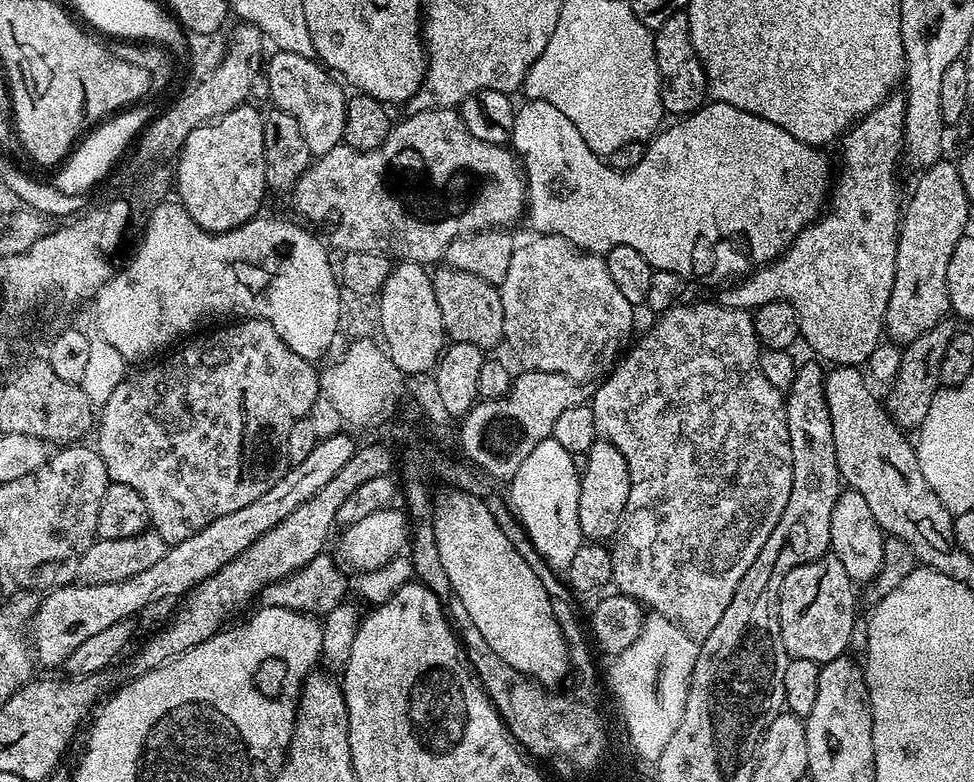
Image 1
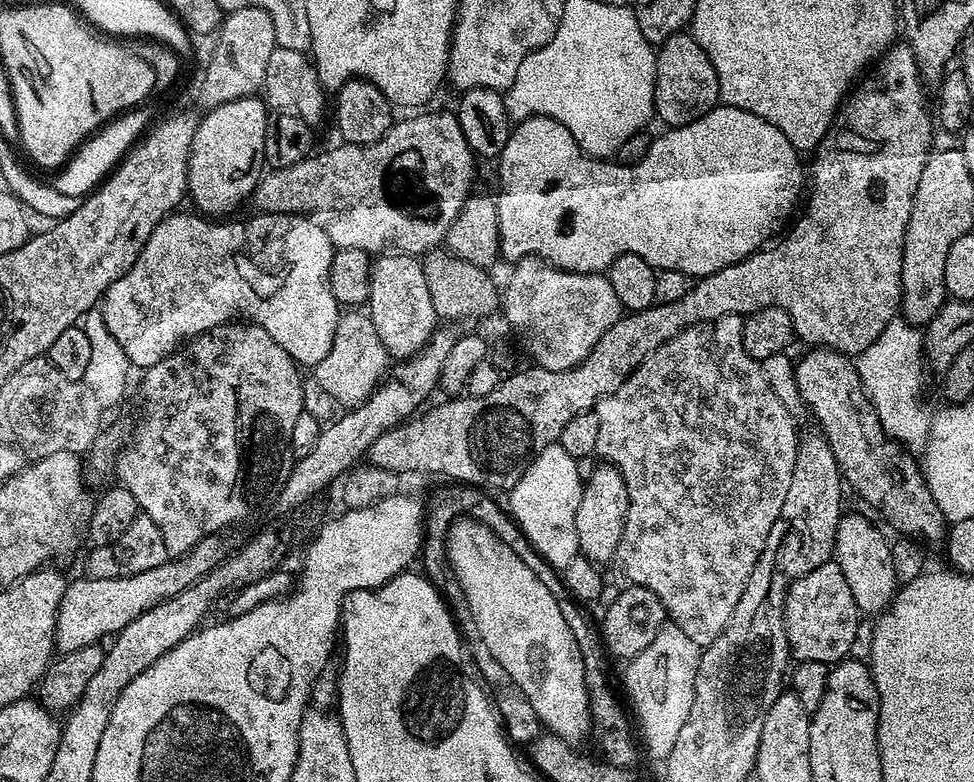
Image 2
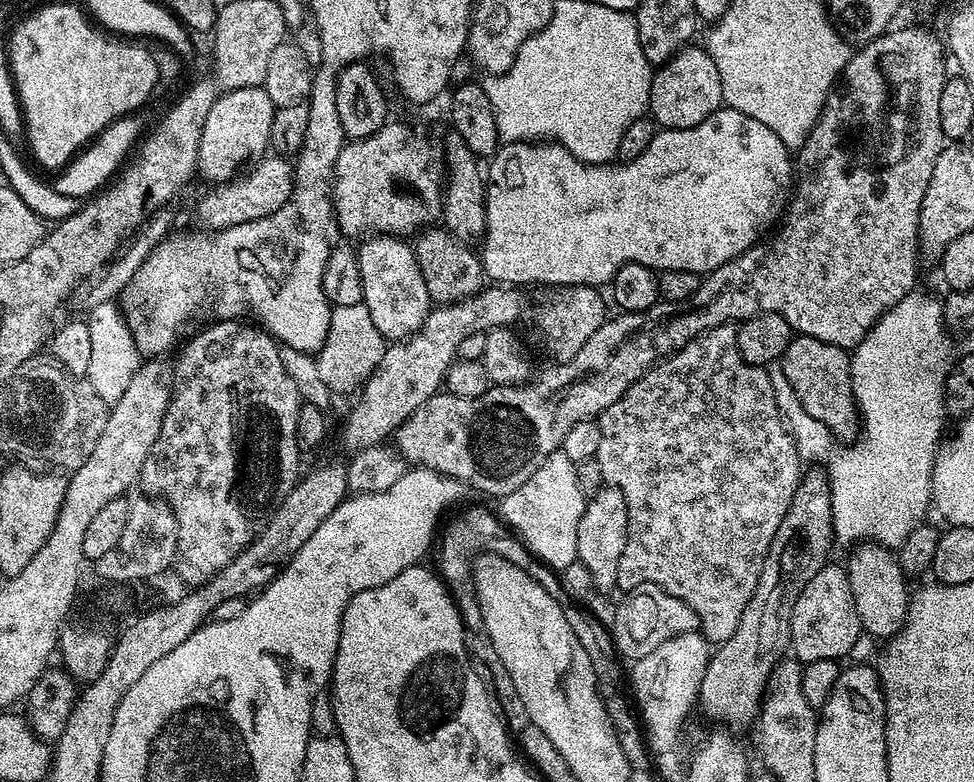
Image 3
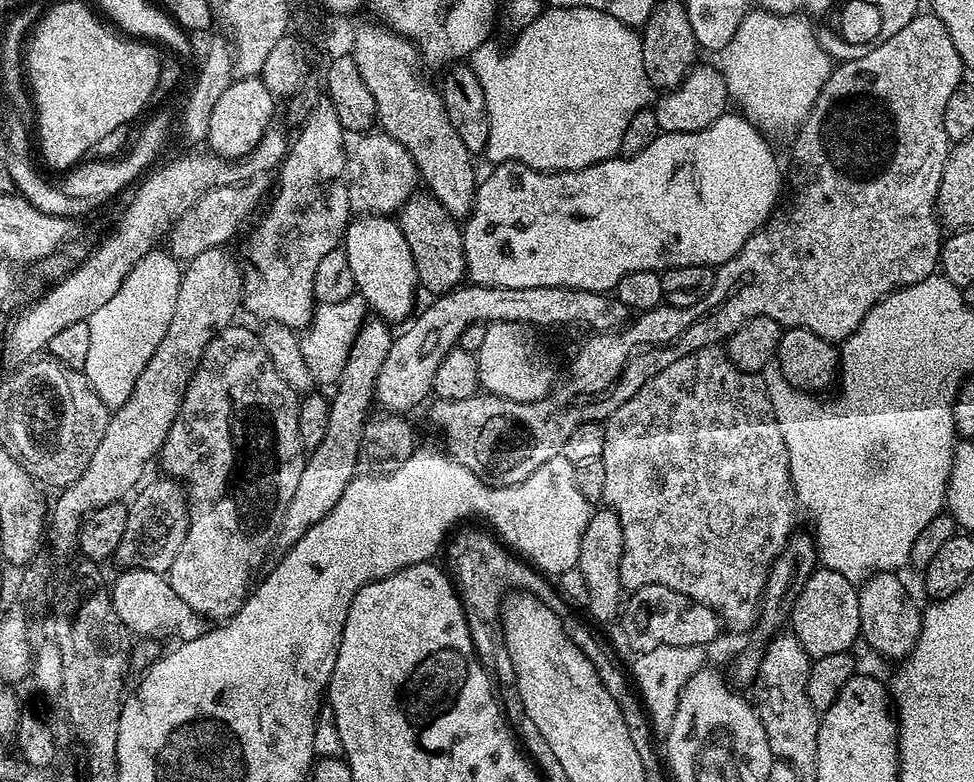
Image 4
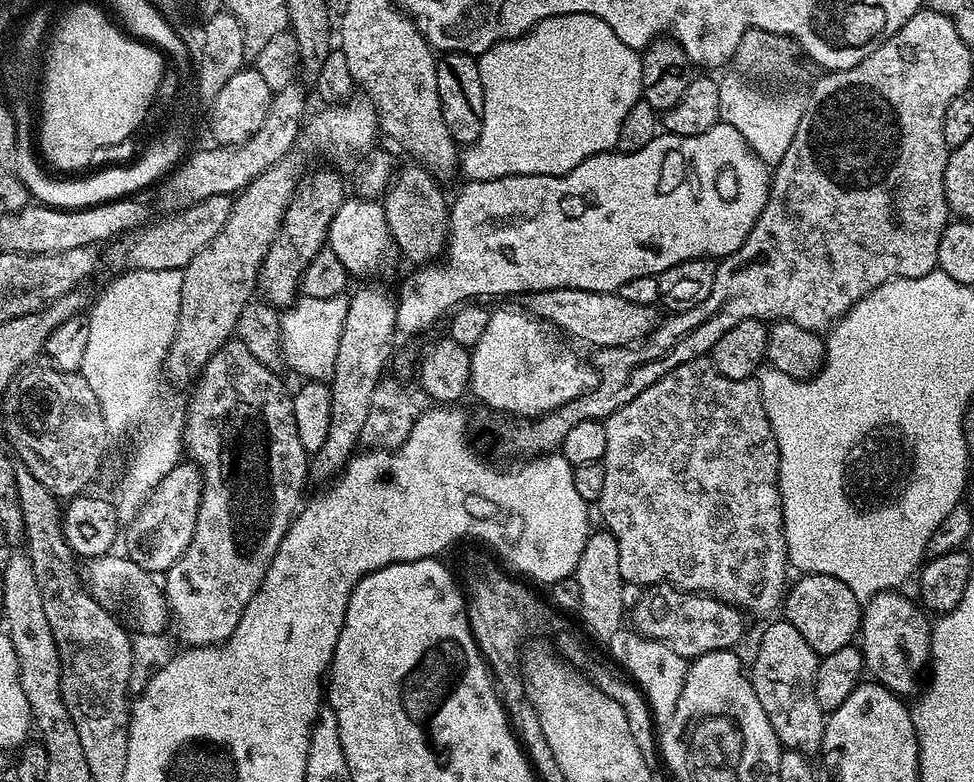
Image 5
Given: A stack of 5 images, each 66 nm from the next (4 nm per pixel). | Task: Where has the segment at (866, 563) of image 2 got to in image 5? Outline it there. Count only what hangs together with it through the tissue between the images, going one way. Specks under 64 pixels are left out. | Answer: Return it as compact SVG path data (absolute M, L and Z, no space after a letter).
M900 590L879 592L873 600L867 601L862 608L858 636L861 641L864 639L864 667L870 676L872 672L871 679L884 684L897 696L908 698L917 691L916 679L920 671L923 668L925 671L930 664L932 624L927 620L925 609L913 597L912 601L902 593Z

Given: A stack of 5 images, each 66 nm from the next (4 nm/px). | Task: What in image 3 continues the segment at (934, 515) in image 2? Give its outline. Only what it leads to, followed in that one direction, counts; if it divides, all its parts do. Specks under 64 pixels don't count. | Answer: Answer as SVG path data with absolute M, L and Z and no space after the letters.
M796 334L790 346L786 346L778 366L786 374L786 382L790 382L798 402L802 402L802 410L806 410L810 418L821 420L837 441L851 442L860 435L862 421L852 389L852 357L849 349Z

